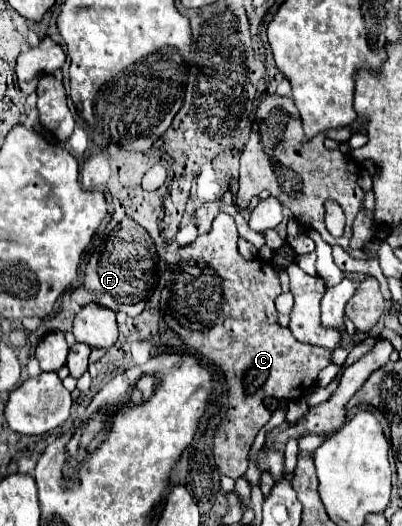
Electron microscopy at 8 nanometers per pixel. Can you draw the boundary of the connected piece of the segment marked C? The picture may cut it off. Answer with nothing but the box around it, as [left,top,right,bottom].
[159,212,333,480]

